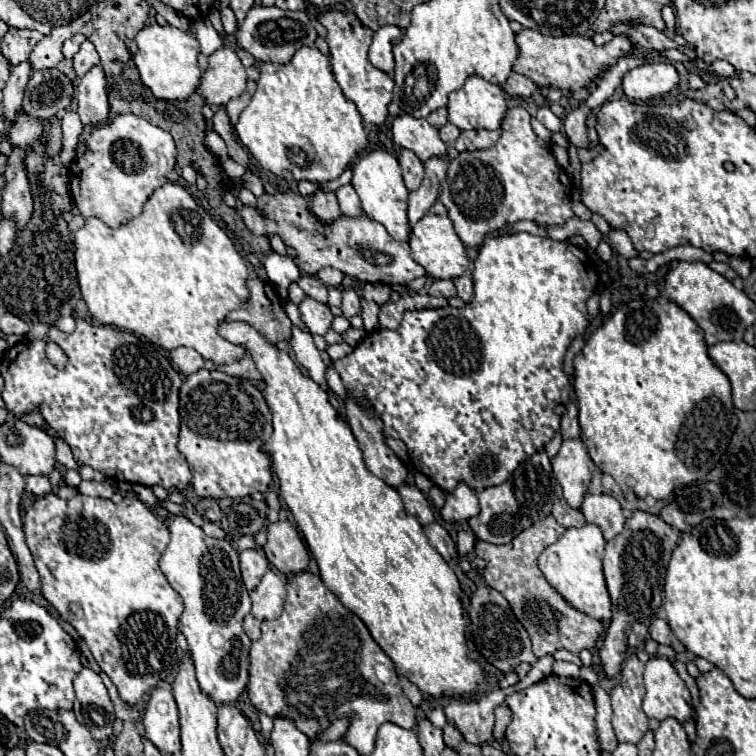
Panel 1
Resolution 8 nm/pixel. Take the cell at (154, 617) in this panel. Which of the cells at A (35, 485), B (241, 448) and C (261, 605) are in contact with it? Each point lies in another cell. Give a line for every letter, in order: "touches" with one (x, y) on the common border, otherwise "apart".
A: touches (42, 495)
B: apart
C: apart

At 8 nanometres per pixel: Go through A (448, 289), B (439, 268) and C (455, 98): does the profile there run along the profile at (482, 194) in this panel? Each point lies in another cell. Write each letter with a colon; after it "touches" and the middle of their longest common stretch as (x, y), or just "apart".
A: apart
B: touches (455, 232)
C: touches (504, 118)

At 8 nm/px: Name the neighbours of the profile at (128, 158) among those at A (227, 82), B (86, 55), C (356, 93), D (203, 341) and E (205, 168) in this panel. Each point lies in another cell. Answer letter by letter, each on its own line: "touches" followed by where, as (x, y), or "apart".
A: apart
B: apart
C: apart
D: touches (131, 218)
E: touches (156, 126)

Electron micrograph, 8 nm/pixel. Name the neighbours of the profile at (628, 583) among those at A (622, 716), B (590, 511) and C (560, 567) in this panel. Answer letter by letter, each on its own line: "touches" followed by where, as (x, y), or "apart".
A: touches (622, 663)
B: touches (618, 533)
C: touches (605, 584)

